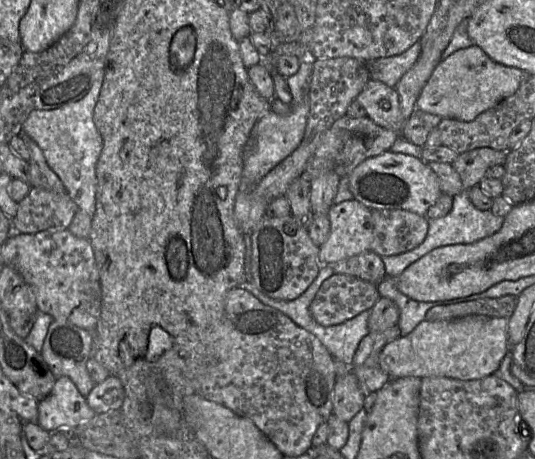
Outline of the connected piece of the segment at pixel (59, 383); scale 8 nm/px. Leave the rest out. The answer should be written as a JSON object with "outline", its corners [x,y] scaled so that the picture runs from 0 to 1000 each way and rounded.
{"outline":[[[125,819],[105,826],[93,858],[71,876],[71,900],[69,924],[95,943],[136,939],[181,904]]]}

